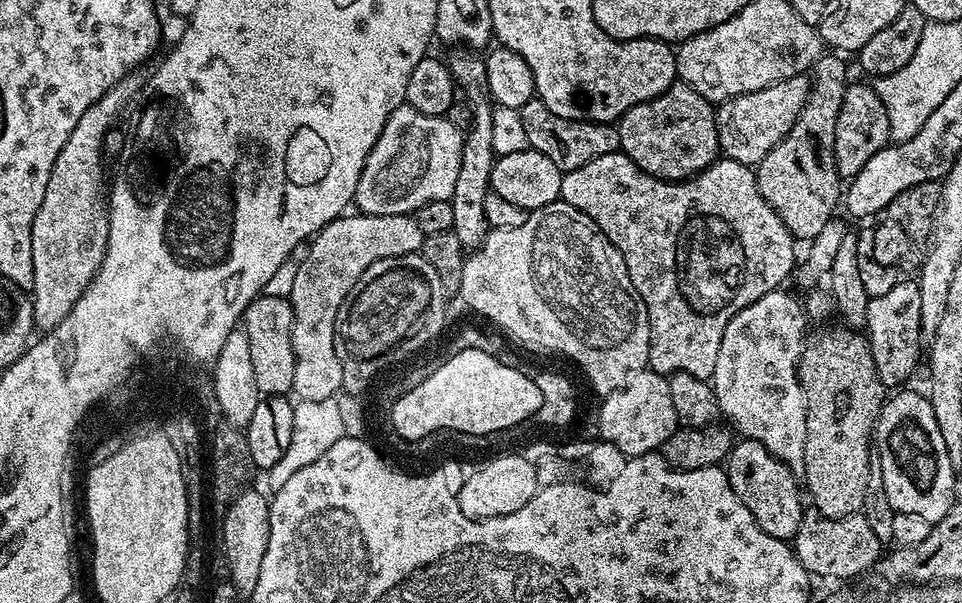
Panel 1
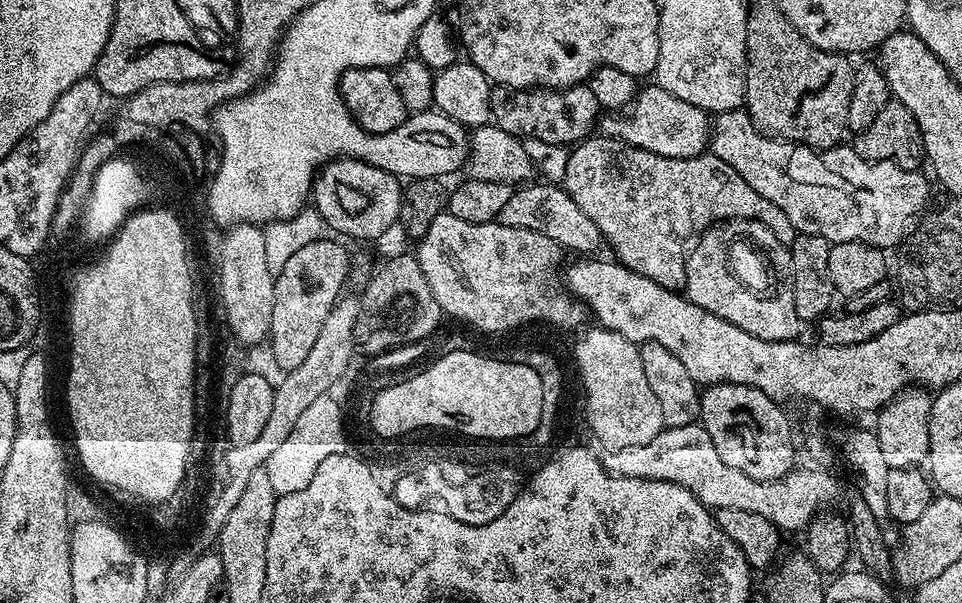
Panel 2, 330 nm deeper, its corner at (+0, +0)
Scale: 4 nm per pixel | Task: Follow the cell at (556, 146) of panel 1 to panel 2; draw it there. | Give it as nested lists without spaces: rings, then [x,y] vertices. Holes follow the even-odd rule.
[[[587,83],[563,90],[503,86],[493,87],[492,90],[491,123],[506,130],[506,134],[524,140],[539,138],[542,142],[575,146],[597,131],[601,116],[598,98],[594,98],[594,90]]]

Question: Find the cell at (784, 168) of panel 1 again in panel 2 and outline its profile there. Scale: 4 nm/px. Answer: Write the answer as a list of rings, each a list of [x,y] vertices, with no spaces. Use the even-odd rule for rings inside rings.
[[[768,2],[768,4],[753,3],[749,7],[748,21],[746,22],[746,54],[748,55],[748,67],[744,69],[744,104],[757,132],[760,132],[763,136],[769,136],[771,140],[786,140],[793,144],[805,144],[807,148],[817,150],[835,148],[843,141],[840,139],[843,138],[844,132],[846,133],[848,111],[850,110],[850,94],[854,90],[854,82],[852,81],[854,64],[848,61],[851,59],[847,55],[838,52],[827,52],[810,42],[806,42],[806,38],[802,38],[802,34],[798,34],[798,30],[794,30],[794,26],[788,21],[786,14],[782,14],[782,10],[774,2]]]

